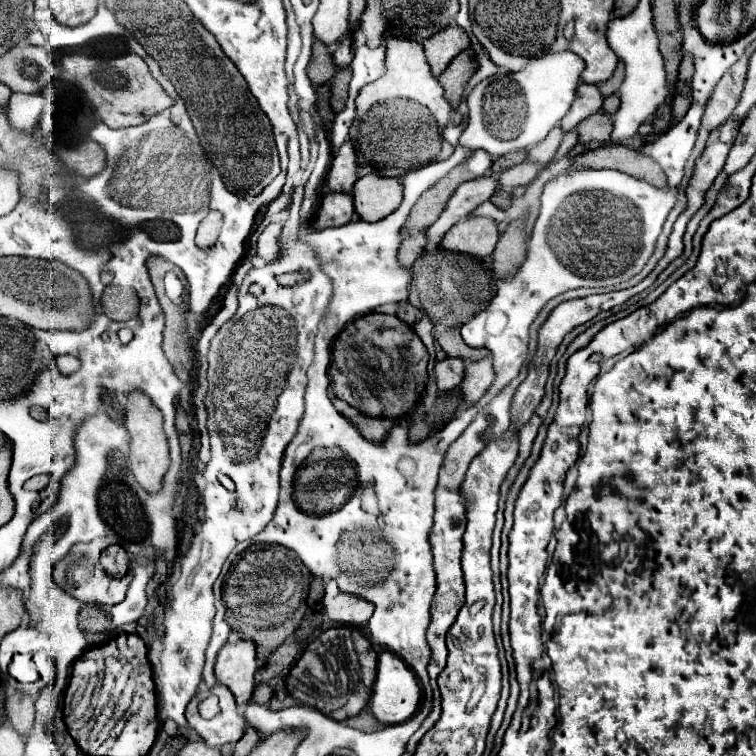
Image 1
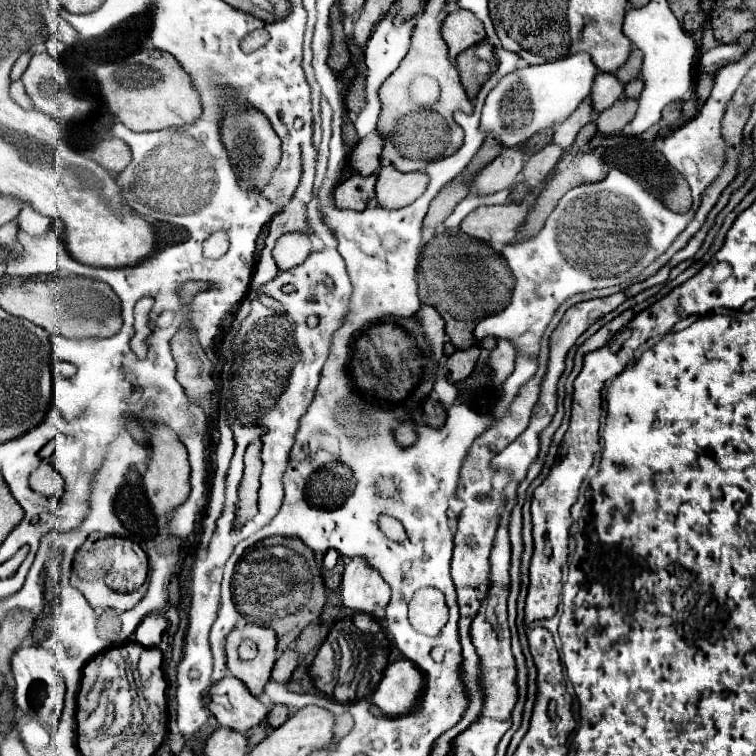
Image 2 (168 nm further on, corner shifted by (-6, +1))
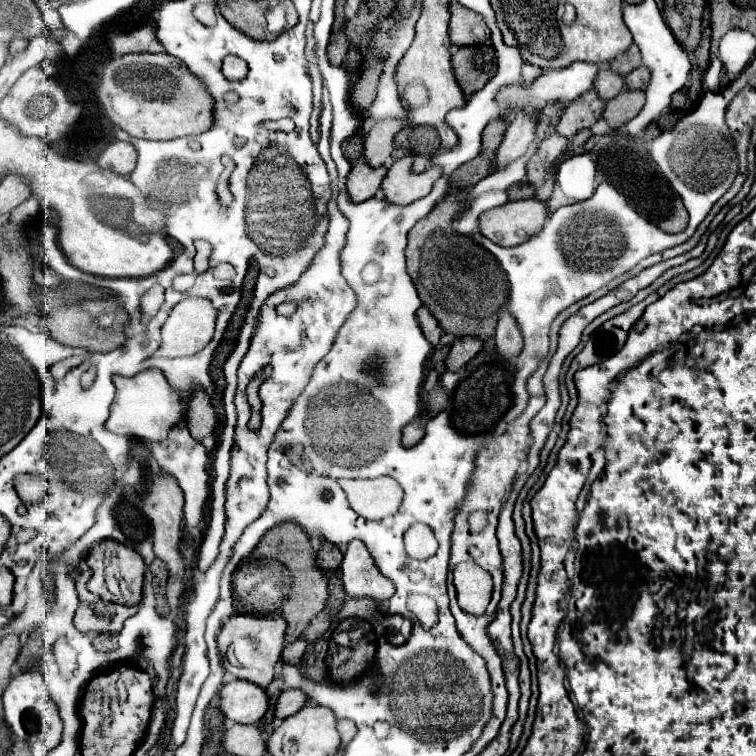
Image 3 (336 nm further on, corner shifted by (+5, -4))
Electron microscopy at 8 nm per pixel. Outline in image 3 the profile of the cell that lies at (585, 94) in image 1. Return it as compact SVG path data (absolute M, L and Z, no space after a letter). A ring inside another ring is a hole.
M602 68L594 80L594 88L600 94L600 98L612 100L624 88L624 76L620 76L608 68Z

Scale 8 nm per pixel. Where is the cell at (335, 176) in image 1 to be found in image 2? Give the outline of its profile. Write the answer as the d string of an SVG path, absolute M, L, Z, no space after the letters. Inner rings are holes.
M371 133L353 147L349 155L349 167L357 175L375 175L379 171L379 153L381 153L383 139L377 133Z

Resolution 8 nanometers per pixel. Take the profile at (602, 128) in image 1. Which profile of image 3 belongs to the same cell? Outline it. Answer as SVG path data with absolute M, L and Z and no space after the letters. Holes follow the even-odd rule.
M622 90L616 98L608 100L602 118L608 120L608 124L616 130L640 112L640 108L644 106L644 100L646 100L644 90Z

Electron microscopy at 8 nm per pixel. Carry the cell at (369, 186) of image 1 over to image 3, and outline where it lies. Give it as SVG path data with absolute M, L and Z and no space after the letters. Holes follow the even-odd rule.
M408 154L396 160L388 168L388 174L382 182L386 200L394 204L410 204L418 198L424 198L432 190L434 180L442 176L440 166L430 166L422 174L416 174L412 172L412 164L414 164L414 154Z

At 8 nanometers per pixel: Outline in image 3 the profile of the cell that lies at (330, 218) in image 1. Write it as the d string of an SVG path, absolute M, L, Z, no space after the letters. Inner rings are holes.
M364 158L358 160L358 164L352 168L350 176L348 176L348 192L350 192L350 198L354 202L360 202L360 200L368 200L372 196L376 196L376 192L380 190L380 184L386 176L386 166L380 166L380 168L372 168Z

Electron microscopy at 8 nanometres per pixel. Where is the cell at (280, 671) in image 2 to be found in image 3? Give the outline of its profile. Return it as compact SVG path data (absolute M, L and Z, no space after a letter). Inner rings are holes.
M296 640L296 642L292 642L292 644L288 644L286 648L284 648L284 654L282 654L282 660L286 660L286 662L300 662L302 660L302 656L304 656L304 652L306 652L306 646L308 646L308 642L306 640Z

